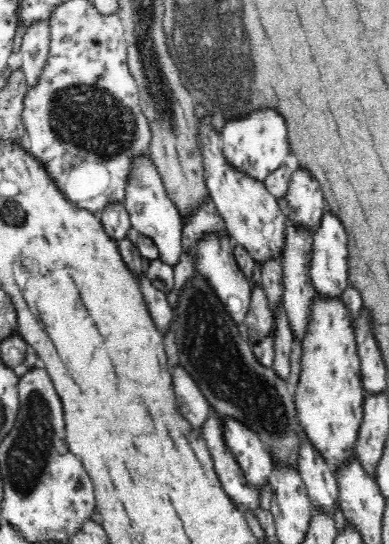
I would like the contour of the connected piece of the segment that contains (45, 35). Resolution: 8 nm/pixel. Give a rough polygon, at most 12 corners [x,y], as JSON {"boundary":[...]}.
{"boundary":[[35,22],[21,40],[28,88],[41,80],[50,58],[48,22]]}

